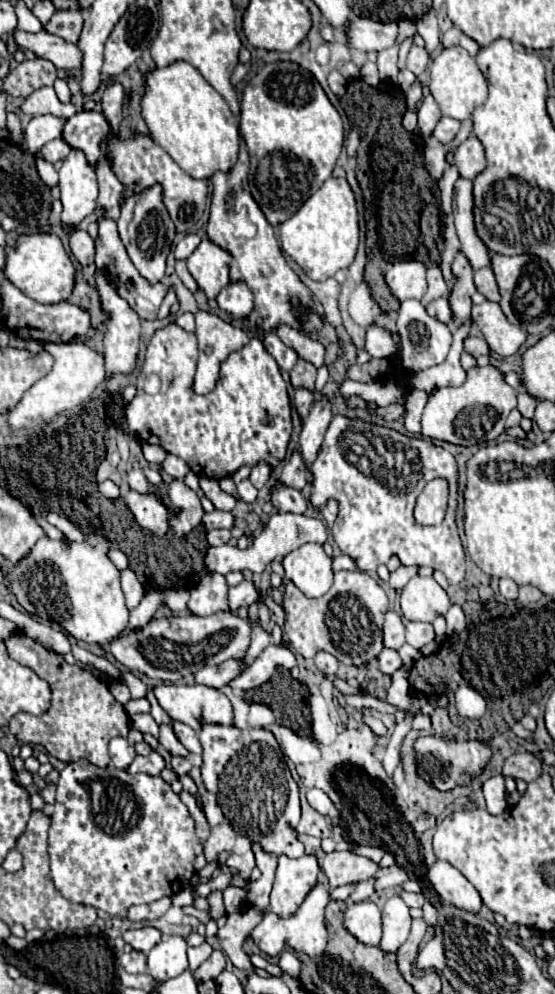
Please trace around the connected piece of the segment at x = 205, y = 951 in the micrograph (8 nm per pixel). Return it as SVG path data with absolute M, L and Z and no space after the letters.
M199 946L199 948L189 948L189 950L187 950L187 956L189 956L189 968L195 972L195 970L211 956L211 952L213 952L211 948L201 948L201 946Z

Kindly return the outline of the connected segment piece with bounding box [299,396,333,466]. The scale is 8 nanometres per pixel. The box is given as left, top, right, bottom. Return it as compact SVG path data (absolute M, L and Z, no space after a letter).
M323 396L323 398L315 400L309 416L303 420L303 430L299 436L299 450L301 450L301 456L307 462L307 466L315 460L315 454L323 442L323 434L331 422L331 418L333 418L331 400L327 396Z

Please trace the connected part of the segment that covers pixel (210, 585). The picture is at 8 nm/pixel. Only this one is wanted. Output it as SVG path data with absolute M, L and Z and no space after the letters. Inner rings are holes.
M207 574L201 582L191 590L191 600L187 608L195 616L209 616L217 612L227 612L227 580L221 574Z

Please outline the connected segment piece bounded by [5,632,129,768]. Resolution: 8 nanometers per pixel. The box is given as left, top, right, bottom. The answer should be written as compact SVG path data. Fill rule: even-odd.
M21 632L7 638L5 646L13 660L31 668L39 678L47 680L53 692L51 710L47 710L47 714L23 716L23 712L19 712L11 718L9 730L17 736L17 740L23 744L41 744L61 762L77 762L85 758L99 768L107 768L111 764L107 752L109 740L129 734L129 716L125 708L111 696L107 682L79 668L77 664L67 664L61 654L45 650L39 642Z

